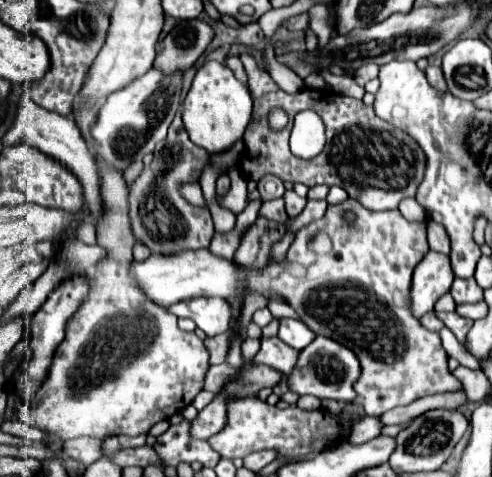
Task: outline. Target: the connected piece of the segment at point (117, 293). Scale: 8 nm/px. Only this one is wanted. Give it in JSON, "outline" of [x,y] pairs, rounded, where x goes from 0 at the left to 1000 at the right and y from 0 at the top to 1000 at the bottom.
{"outline":[[[228,449],[228,457],[211,457],[211,465],[195,474],[195,491],[199,512],[228,524],[228,532],[195,558],[203,562],[203,591],[195,591],[179,625],[138,671],[134,709],[110,742],[81,834],[65,851],[37,860],[37,876],[45,885],[61,893],[73,889],[81,901],[114,901],[114,910],[130,910],[138,922],[163,914],[224,918],[244,910],[301,910],[317,885],[370,864],[394,839],[394,830],[411,818],[415,784],[423,776],[423,738],[415,734],[411,713],[390,696],[362,692],[358,662],[341,658],[325,642],[309,642],[309,633],[301,633],[301,625],[293,625],[285,608],[260,591],[260,549],[268,549],[272,516],[260,449]]]}

